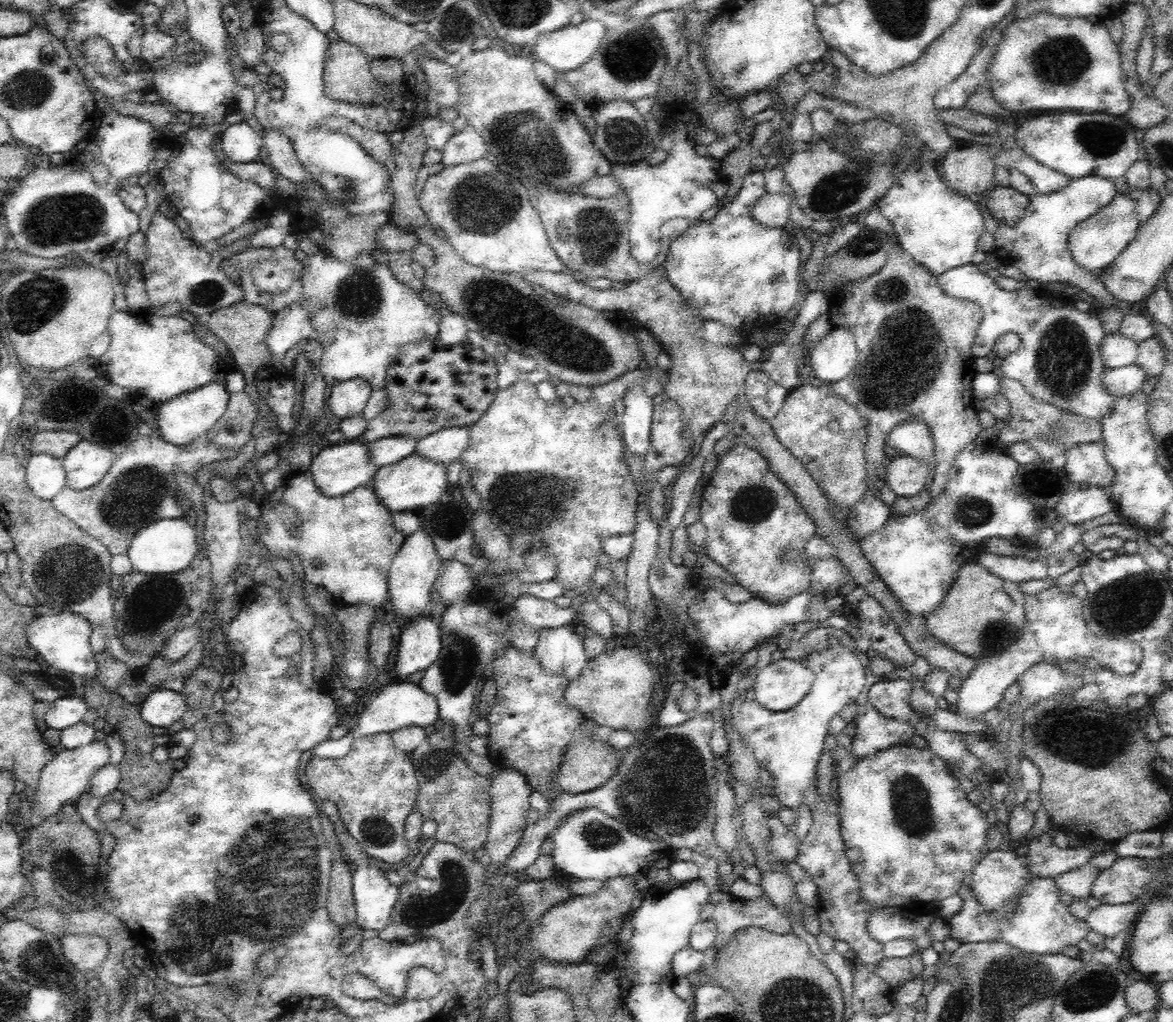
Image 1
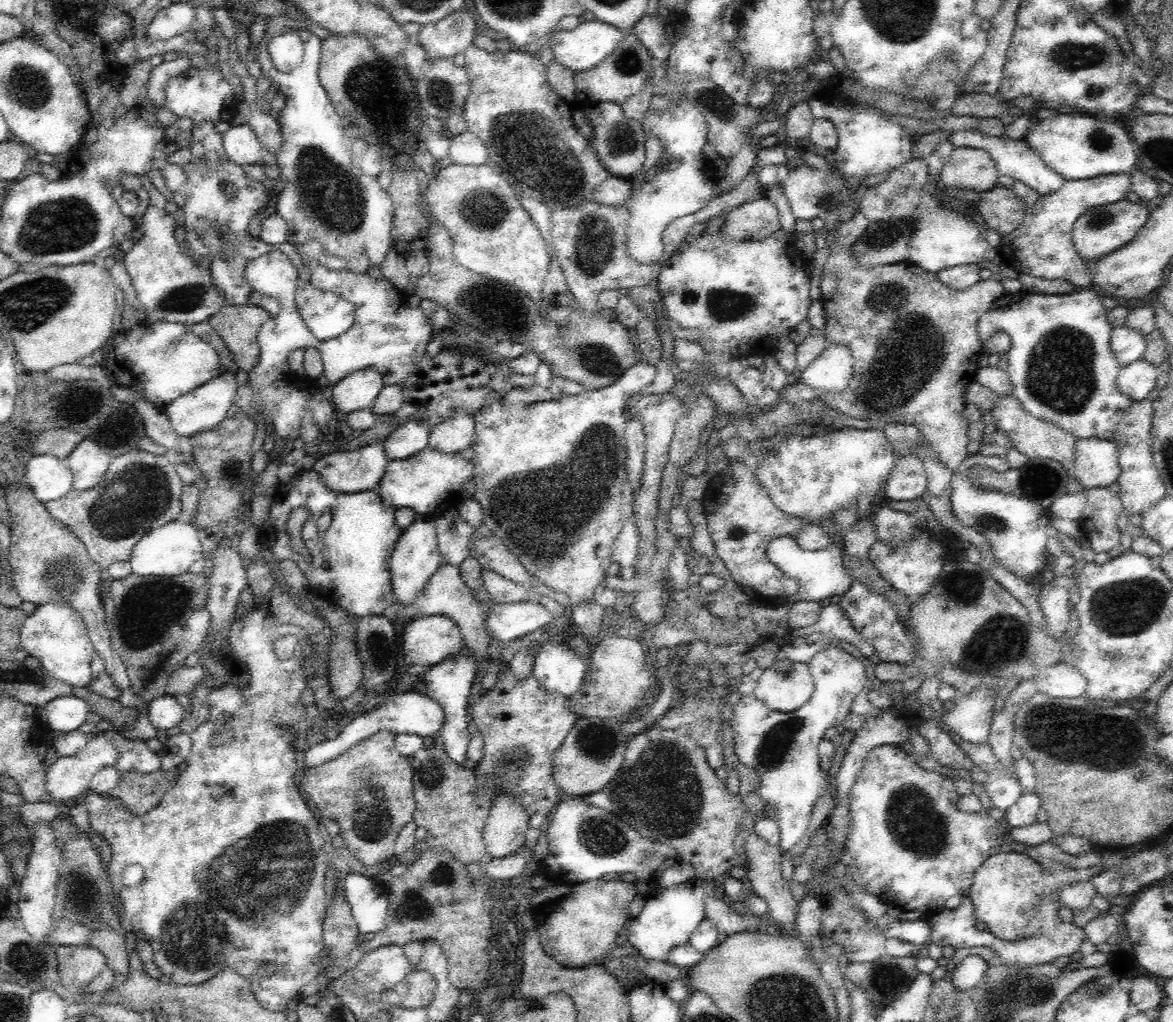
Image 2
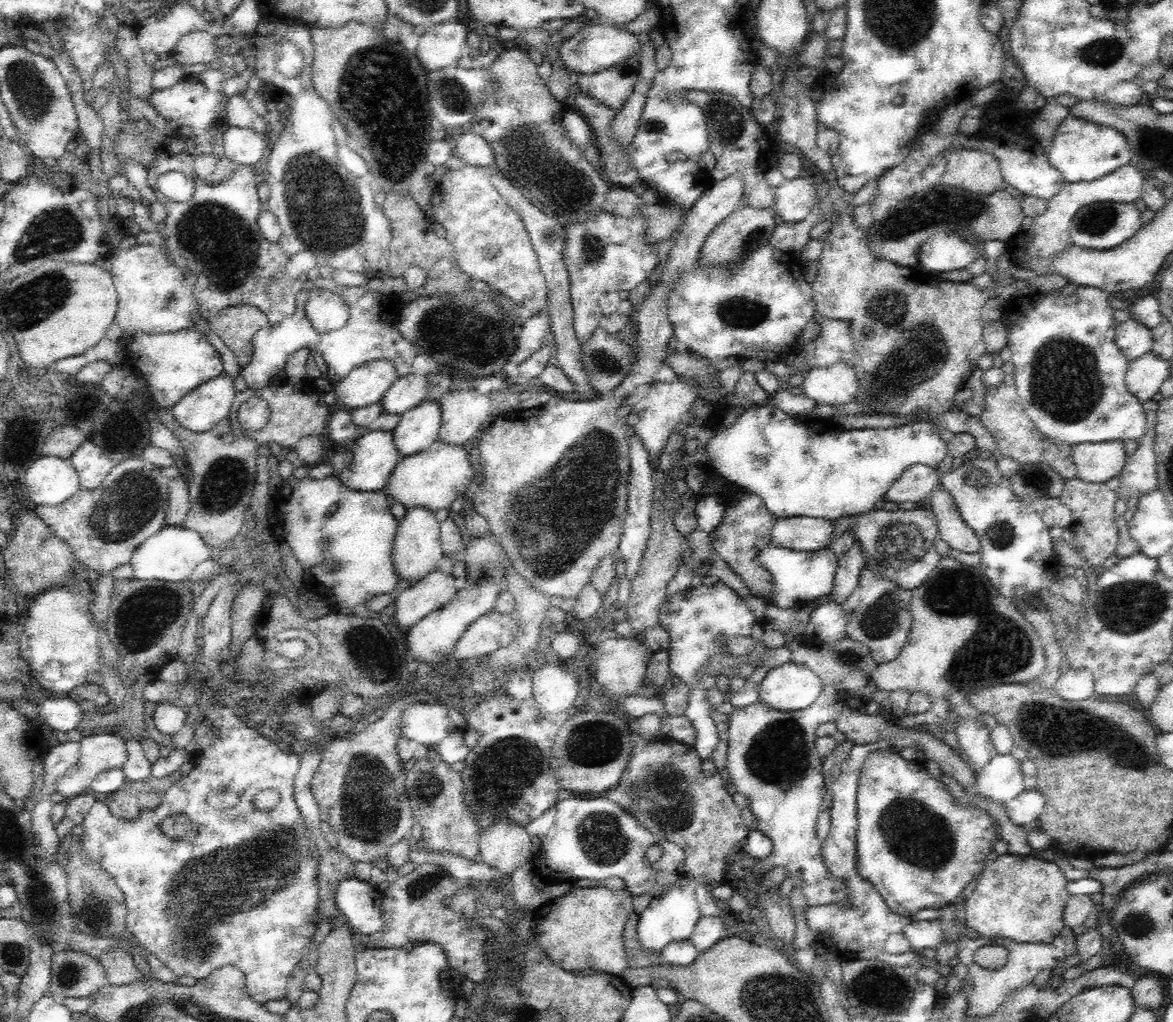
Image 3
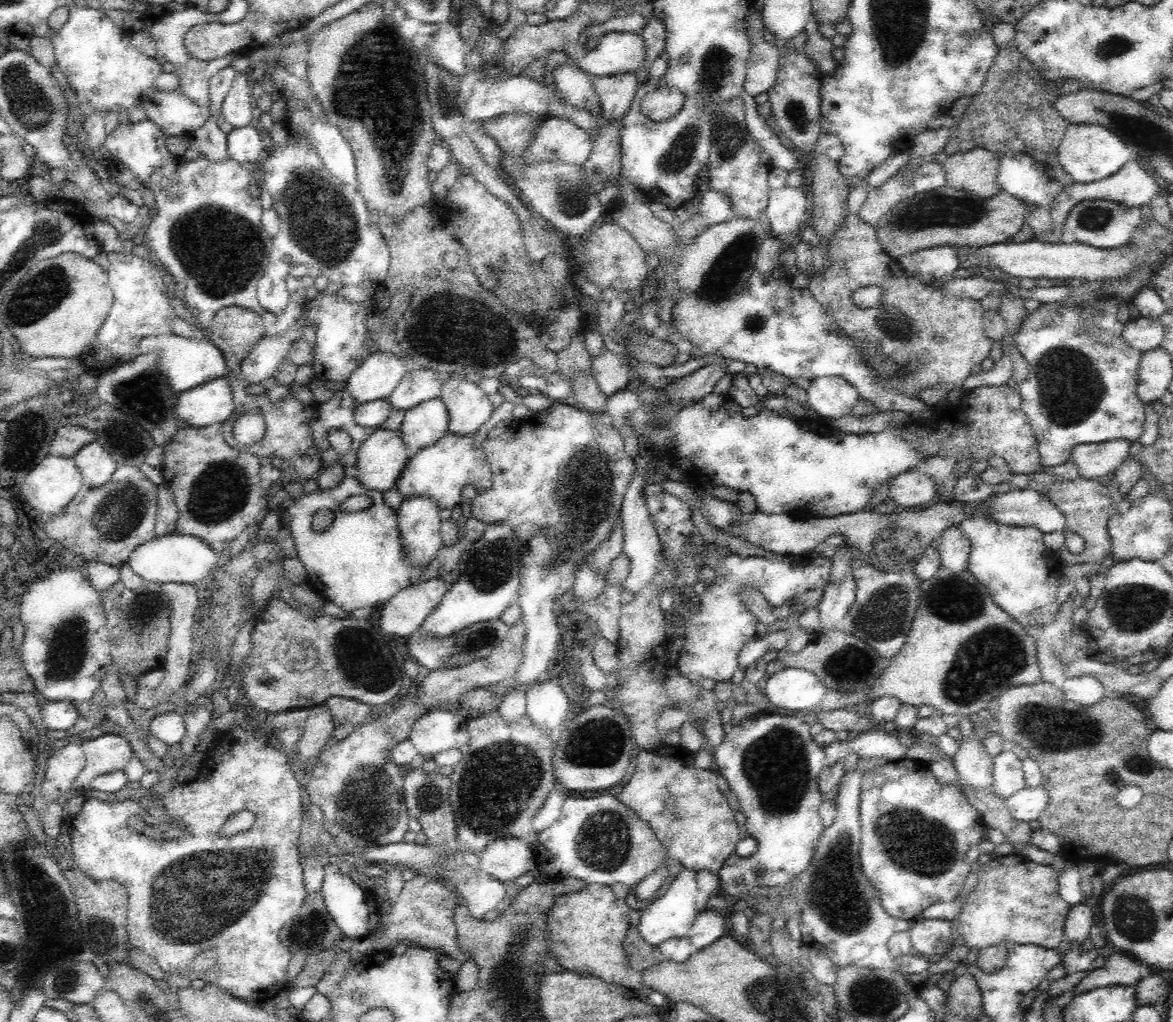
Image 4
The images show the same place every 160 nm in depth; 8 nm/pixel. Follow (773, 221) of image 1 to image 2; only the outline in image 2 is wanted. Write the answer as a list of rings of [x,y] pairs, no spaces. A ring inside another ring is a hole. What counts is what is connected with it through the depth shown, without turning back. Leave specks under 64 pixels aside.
[[[766,196],[730,209],[721,227],[724,234],[738,240],[764,240],[780,228],[778,209]]]

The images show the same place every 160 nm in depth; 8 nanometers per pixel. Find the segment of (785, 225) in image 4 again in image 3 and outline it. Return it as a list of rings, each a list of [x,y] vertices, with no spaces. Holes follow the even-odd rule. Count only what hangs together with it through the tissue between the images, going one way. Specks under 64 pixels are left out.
[[[784,179],[775,192],[775,213],[784,222],[800,222],[812,214],[817,202],[816,185],[812,179]]]

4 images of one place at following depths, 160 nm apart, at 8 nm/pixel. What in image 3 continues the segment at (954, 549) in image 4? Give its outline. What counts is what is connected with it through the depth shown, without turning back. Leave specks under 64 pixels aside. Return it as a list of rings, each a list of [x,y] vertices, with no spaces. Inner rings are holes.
[[[938,469],[939,484],[925,503],[936,517],[940,538],[949,544],[950,548],[955,548],[960,552],[979,552],[982,548],[980,539],[964,523],[952,495],[944,489],[943,472],[944,470]]]

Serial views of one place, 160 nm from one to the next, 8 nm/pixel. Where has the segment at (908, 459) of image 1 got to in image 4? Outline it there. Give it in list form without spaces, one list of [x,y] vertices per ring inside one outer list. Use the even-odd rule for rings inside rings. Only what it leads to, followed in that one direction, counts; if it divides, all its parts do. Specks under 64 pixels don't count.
[[[914,467],[891,480],[889,498],[905,508],[923,508],[930,500],[937,499],[936,487],[930,476]]]

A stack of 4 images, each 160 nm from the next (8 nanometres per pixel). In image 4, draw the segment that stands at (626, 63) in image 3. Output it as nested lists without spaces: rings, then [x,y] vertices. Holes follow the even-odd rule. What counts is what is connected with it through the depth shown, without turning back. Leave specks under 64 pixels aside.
[[[634,72],[614,76],[594,76],[592,85],[600,99],[602,118],[618,120],[630,110],[639,80]]]

